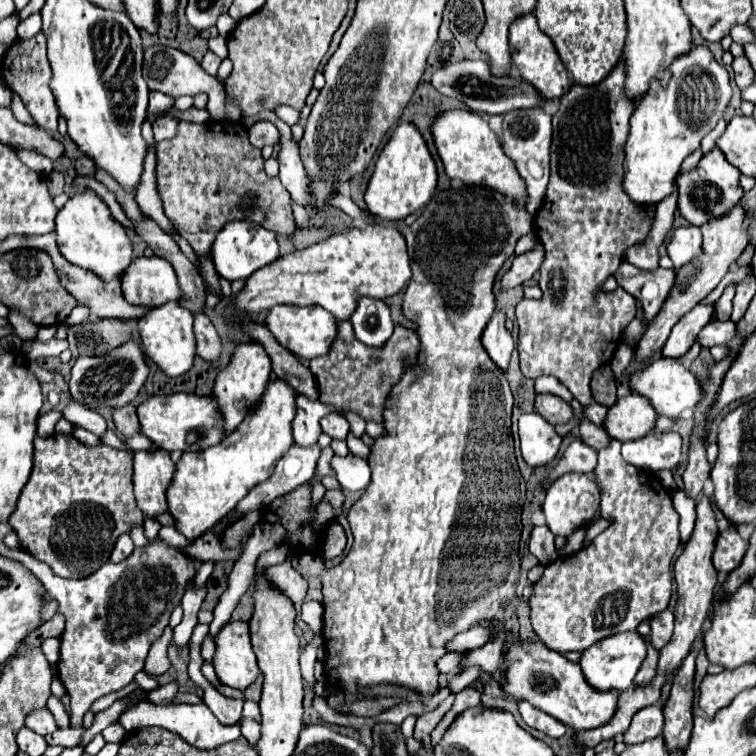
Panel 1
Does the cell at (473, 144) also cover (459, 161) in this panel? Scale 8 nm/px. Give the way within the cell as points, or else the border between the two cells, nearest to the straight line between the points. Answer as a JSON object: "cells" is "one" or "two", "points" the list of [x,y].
{"cells":"one","points":[[460,155]]}

